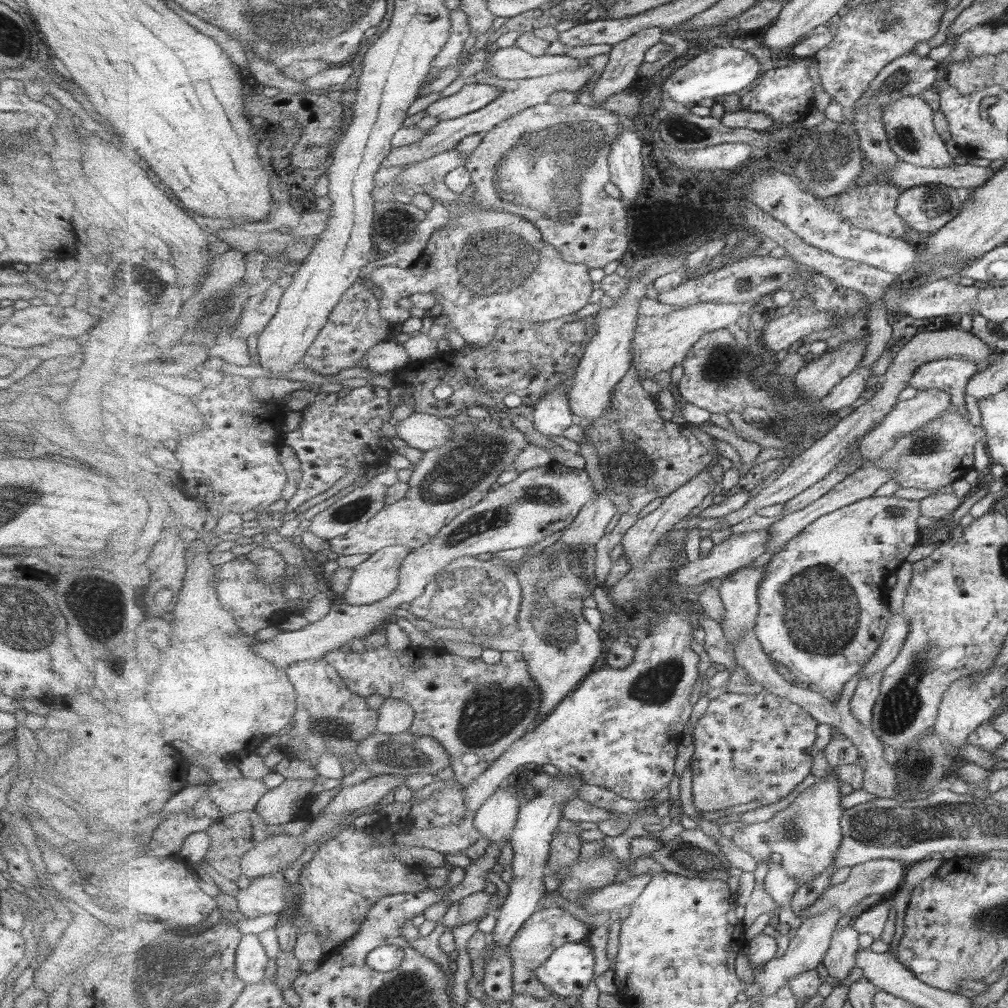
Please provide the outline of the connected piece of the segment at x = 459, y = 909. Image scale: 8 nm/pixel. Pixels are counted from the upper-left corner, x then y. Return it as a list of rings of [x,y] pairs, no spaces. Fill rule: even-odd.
[[[489,887],[453,903],[449,906],[439,924],[443,924],[446,929],[449,929],[453,926],[473,922],[483,915],[487,916],[487,914],[490,914],[489,903],[491,903],[494,893],[494,889]]]

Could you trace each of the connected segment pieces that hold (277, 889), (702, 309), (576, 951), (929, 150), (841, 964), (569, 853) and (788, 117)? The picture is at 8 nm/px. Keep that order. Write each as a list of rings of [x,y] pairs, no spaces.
[[[277,872],[277,874],[271,874],[269,876],[261,876],[253,879],[250,887],[247,890],[239,890],[235,900],[236,909],[246,915],[246,918],[259,918],[259,916],[265,916],[265,914],[281,914],[287,907],[287,894],[285,894],[285,887],[287,887],[287,880],[283,872]]]
[[[645,298],[639,306],[638,326],[633,338],[632,365],[639,370],[641,382],[659,373],[670,371],[676,364],[683,365],[704,334],[727,328],[734,328],[734,323],[753,312],[757,300],[742,303],[701,302],[687,308],[671,308],[659,300]]]
[[[569,942],[557,948],[545,965],[537,968],[535,977],[555,994],[565,998],[579,997],[595,979],[595,954],[591,945]]]
[[[921,94],[905,96],[885,108],[883,122],[888,131],[892,150],[903,161],[927,168],[947,168],[947,166],[955,165],[954,155],[950,153],[948,144],[936,128],[935,114]]]
[[[851,922],[833,933],[833,940],[823,965],[830,977],[841,981],[856,968],[857,953],[860,952],[859,932]]]
[[[563,819],[558,826],[559,833],[552,840],[552,856],[548,860],[548,872],[559,872],[563,866],[570,866],[581,854],[581,832],[583,827],[579,822]]]
[[[793,58],[788,66],[767,71],[761,82],[741,97],[742,109],[751,112],[764,112],[773,120],[772,128],[796,124],[802,121],[813,104],[813,80],[809,76],[811,58]]]

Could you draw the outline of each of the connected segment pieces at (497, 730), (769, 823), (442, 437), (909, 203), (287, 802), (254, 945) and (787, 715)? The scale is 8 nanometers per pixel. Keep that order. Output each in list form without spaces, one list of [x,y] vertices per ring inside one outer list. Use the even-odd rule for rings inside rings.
[[[385,646],[369,649],[363,654],[349,649],[337,649],[324,656],[345,679],[347,686],[359,696],[379,694],[385,699],[404,700],[413,706],[415,720],[409,732],[435,737],[451,754],[452,770],[462,786],[477,781],[515,743],[529,732],[543,702],[541,687],[529,673],[528,662],[521,651],[505,651],[498,663],[487,664],[482,659],[468,659],[441,648],[389,649]]]
[[[836,768],[828,769],[824,777],[807,787],[790,805],[777,811],[771,819],[734,828],[733,842],[739,848],[749,851],[758,864],[767,862],[769,865],[773,853],[781,854],[785,870],[795,878],[799,886],[815,880],[835,862],[835,854],[843,842],[841,818],[845,814],[845,808],[841,804],[841,785],[844,782],[839,779],[835,770]]]
[[[414,411],[406,419],[395,423],[396,436],[419,450],[431,450],[449,444],[453,428],[439,416]]]
[[[929,183],[902,191],[896,209],[909,228],[935,233],[959,216],[964,197],[958,188]]]
[[[286,779],[267,792],[255,810],[267,825],[287,824],[298,819],[308,820],[308,805],[314,799],[313,788],[313,779]]]
[[[247,933],[242,936],[237,949],[237,975],[248,986],[258,984],[265,979],[269,956],[259,940],[259,936]]]
[[[763,688],[762,691],[756,694],[747,693],[733,693],[727,690],[721,693],[714,699],[709,700],[706,711],[697,720],[694,730],[692,731],[695,746],[694,753],[691,758],[691,767],[693,774],[692,781],[692,800],[697,811],[702,812],[717,812],[717,810],[727,810],[727,808],[733,808],[733,806],[741,806],[741,804],[749,804],[749,802],[758,801],[762,806],[769,806],[769,804],[775,804],[779,800],[785,800],[813,770],[813,754],[809,748],[815,746],[815,740],[817,740],[817,726],[819,721],[809,714],[803,707],[799,706],[796,702],[789,700],[788,698],[777,696],[772,690]]]

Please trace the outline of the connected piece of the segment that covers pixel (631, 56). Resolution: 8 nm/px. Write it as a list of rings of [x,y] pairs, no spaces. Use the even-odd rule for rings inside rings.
[[[641,30],[613,47],[606,68],[591,92],[595,104],[603,106],[609,97],[626,91],[626,88],[637,82],[645,54],[659,42],[659,30]]]

